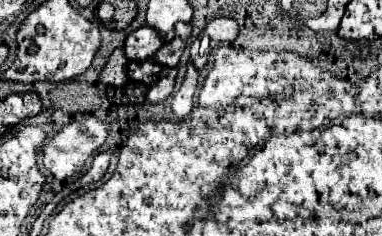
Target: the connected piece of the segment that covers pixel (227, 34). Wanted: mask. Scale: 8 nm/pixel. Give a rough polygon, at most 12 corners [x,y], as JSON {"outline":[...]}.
{"outline":[[235,19],[211,21],[190,46],[197,69],[208,61],[209,51],[235,41]]}

